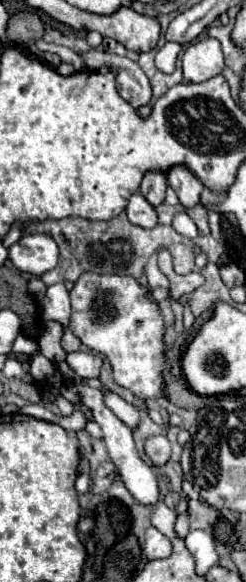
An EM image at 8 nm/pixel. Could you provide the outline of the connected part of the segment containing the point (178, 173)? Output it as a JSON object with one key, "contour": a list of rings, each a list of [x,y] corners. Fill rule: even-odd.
{"contour":[[[171,167],[167,171],[167,181],[169,185],[175,189],[181,205],[185,209],[191,209],[195,205],[199,205],[199,199],[201,199],[201,191],[203,191],[203,185],[201,181],[185,167]]]}

